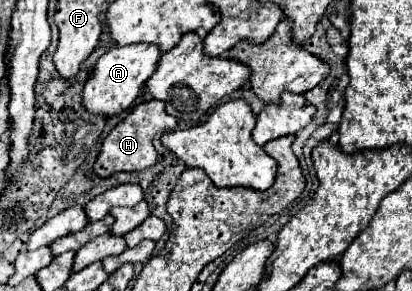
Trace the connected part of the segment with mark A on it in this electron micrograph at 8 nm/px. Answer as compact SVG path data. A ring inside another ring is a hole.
M147 43L109 49L103 57L99 57L99 61L93 69L93 75L89 77L89 81L85 83L85 87L81 91L83 109L87 109L89 113L95 113L95 115L113 117L113 115L119 115L121 111L125 111L127 107L131 107L131 103L141 95L147 77L151 77L151 73L155 71L159 57L161 57L159 47L147 45Z

